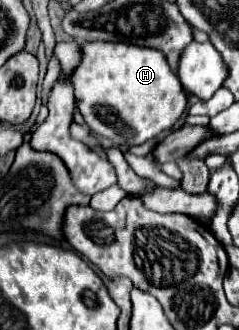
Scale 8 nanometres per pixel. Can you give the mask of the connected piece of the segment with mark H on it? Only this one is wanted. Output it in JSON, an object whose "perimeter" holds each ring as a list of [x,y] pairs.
{"perimeter":[[[87,41],[81,45],[81,53],[81,61],[71,73],[77,109],[89,129],[109,139],[111,145],[141,145],[169,131],[185,113],[185,91],[161,51],[127,43]]]}

